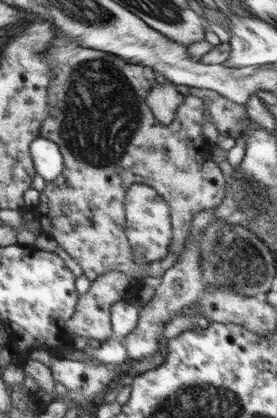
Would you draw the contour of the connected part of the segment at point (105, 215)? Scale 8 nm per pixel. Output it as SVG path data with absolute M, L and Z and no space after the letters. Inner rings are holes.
M61 30L50 48L49 65L54 68L54 84L50 86L48 104L50 116L42 124L42 137L56 142L63 150L65 172L56 180L48 182L40 192L36 208L38 218L43 220L44 233L57 242L83 267L90 281L98 280L106 273L125 272L138 283L157 283L174 267L185 251L186 240L194 228L194 220L200 212L217 208L226 199L229 178L224 170L214 162L212 146L204 146L204 122L206 104L198 96L188 95L180 105L176 120L167 125L157 116L148 97L159 85L155 67L139 65L126 61L116 54L80 46ZM135 184L153 186L170 203L172 218L172 244L166 258L154 263L137 260L131 240L126 236L126 194Z

